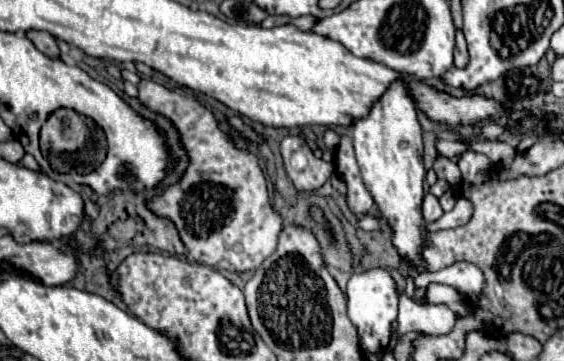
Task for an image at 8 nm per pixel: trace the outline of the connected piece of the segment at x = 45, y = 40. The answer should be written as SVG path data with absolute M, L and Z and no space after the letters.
M27 32L27 38L37 46L39 52L43 52L49 58L59 58L59 48L57 48L57 40L53 36L49 36L49 32Z

